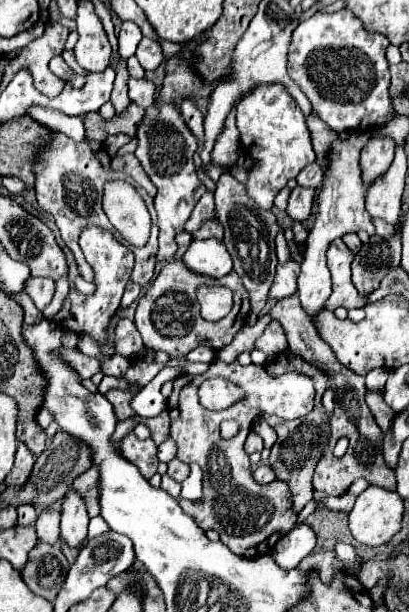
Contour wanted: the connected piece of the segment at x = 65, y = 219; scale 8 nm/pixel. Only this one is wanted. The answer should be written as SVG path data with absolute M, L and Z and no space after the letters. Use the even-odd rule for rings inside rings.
M55 133L51 149L45 149L39 155L39 163L35 165L35 173L37 173L35 193L37 193L39 205L55 217L55 223L61 231L63 241L71 247L71 251L75 255L81 277L85 281L93 281L95 273L91 271L91 265L83 257L83 251L79 247L79 235L87 225L97 225L97 227L103 227L107 231L115 231L111 227L111 223L107 221L107 215L101 207L103 185L107 181L115 181L115 179L127 179L127 181L133 181L133 179L129 175L125 175L121 171L117 173L109 167L109 155L107 155L103 143L87 139L85 143L77 145L73 139L69 139L63 133Z

